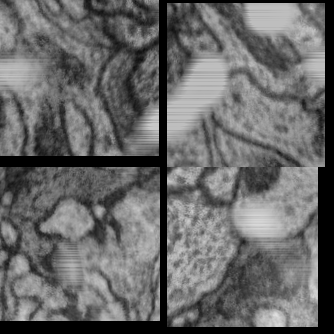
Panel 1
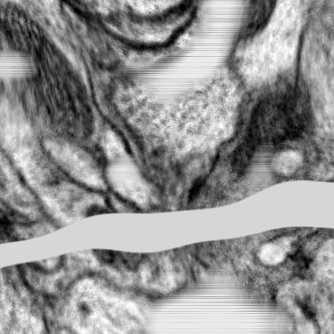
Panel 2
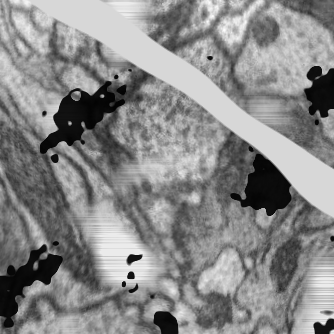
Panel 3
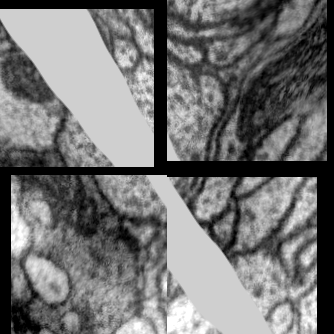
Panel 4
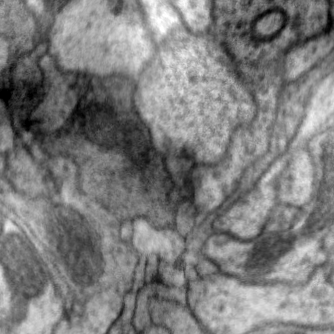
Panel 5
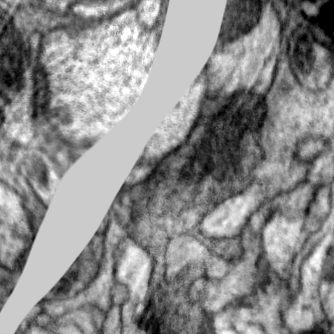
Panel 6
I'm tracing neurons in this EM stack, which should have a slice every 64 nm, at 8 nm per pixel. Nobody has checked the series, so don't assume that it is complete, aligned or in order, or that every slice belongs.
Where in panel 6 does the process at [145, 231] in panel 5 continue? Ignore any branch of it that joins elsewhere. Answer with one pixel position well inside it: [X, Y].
[226, 219]

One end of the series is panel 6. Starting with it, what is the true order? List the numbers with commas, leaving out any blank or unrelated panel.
6, 4, 2, 1, 3, 5

